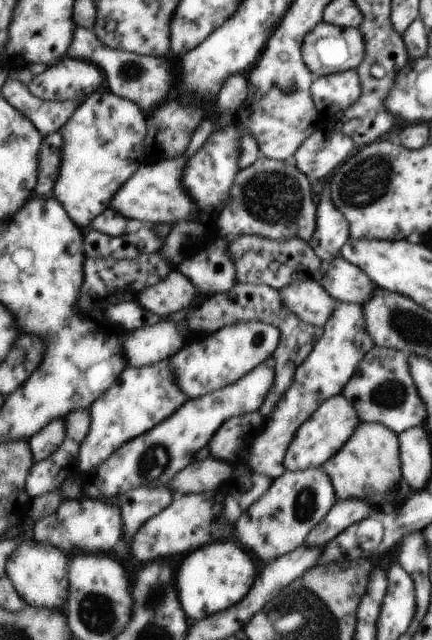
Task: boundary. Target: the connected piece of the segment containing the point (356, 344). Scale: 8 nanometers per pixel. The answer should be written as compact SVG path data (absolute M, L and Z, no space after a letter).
M338 302L321 328L321 335L316 339L312 350L295 369L290 386L263 421L259 434L247 451L243 464L251 473L267 476L272 480L285 473L282 461L286 449L294 439L295 430L310 418L323 401L340 393L355 368L361 364L363 356L373 346L372 339L366 333L366 322L360 305Z

